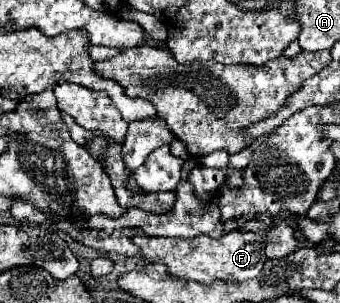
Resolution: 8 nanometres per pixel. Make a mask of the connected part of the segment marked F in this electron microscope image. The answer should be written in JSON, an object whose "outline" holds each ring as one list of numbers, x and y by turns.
{"outline":[[230,231,224,233,218,239,212,237,194,237,194,239,182,239,182,237,148,237,148,235,136,235,132,239,138,247,142,257,146,257,150,263,164,263,168,267,168,273,186,281,246,281,254,279,264,263,264,243,260,237,256,237,252,231]]}

